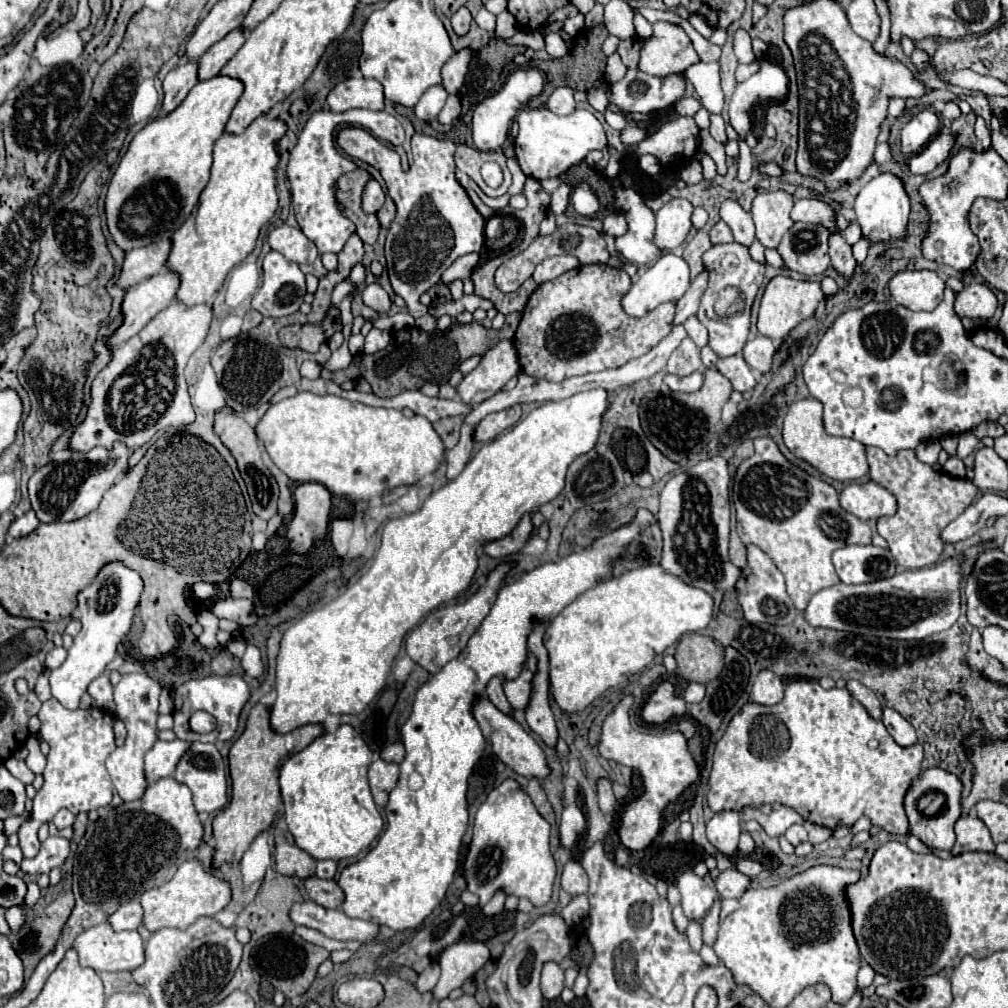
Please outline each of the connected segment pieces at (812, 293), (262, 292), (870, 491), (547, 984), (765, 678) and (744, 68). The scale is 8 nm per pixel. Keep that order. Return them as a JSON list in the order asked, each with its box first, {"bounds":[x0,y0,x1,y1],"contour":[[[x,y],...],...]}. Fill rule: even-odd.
[{"bounds":[757,276,825,340],"contour":[[[775,276],[767,284],[765,294],[761,298],[757,328],[767,338],[779,338],[779,340],[783,340],[785,336],[789,336],[789,332],[797,324],[801,324],[803,320],[807,320],[809,316],[815,314],[815,310],[817,310],[819,302],[823,298],[825,298],[825,294],[823,294],[819,282],[803,282],[803,280],[793,280],[793,278],[787,278],[787,276]]]},{"bounds":[251,250,307,318],"contour":[[[271,250],[263,258],[263,286],[253,296],[251,306],[255,310],[259,310],[263,316],[277,316],[277,318],[289,316],[289,314],[297,312],[299,306],[303,304],[305,292],[307,292],[307,288],[305,288],[305,274],[299,270],[299,264],[289,262],[279,252]]]},{"bounds":[839,480,897,520],"contour":[[[871,480],[849,484],[841,492],[839,502],[843,510],[855,514],[861,520],[877,520],[897,512],[897,498],[893,498],[889,490]]]},{"bounds":[541,962,565,1000],"contour":[[[547,962],[543,966],[543,974],[541,974],[541,990],[543,990],[543,996],[547,1000],[555,1000],[555,998],[559,998],[563,986],[565,986],[563,984],[563,970],[555,962]]]},{"bounds":[751,670,783,706],"contour":[[[761,670],[753,684],[751,700],[757,704],[765,704],[765,706],[773,706],[781,702],[783,700],[783,680],[769,670]]]},{"bounds":[735,62,759,82],"contour":[[[755,62],[755,64],[739,64],[739,68],[735,72],[735,80],[737,82],[743,82],[749,76],[753,76],[757,70],[759,70],[759,62]]]}]

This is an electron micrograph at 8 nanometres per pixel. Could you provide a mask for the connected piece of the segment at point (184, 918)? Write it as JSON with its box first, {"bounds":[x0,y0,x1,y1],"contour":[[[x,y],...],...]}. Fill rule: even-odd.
{"bounds":[141,860,231,932],"contour":[[[187,860],[179,866],[173,880],[169,880],[161,888],[147,890],[141,896],[141,906],[145,910],[143,924],[151,932],[161,928],[185,930],[201,916],[215,916],[229,904],[229,900],[231,900],[231,886],[227,880],[221,880],[211,872],[207,872],[199,860]]]}

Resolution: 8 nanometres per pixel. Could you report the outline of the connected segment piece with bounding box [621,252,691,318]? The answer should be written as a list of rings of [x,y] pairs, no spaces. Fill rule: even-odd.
[[[665,252],[631,286],[621,302],[623,310],[635,318],[645,316],[663,302],[679,300],[687,292],[689,284],[689,264],[681,256]]]

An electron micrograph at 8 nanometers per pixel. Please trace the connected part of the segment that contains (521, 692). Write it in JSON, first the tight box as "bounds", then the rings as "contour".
{"bounds":[503,670,533,710],"contour":[[[523,670],[515,680],[505,680],[503,682],[503,690],[507,700],[511,702],[513,708],[525,710],[529,706],[529,698],[531,698],[531,680],[533,680],[533,672]]]}

